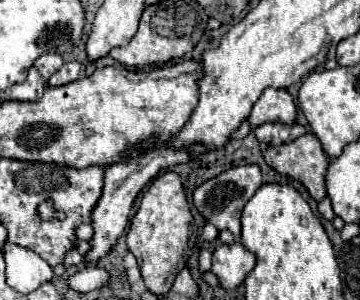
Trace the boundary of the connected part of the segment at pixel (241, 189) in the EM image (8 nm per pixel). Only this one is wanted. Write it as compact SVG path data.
M242 165L242 167L232 167L212 179L208 179L206 183L202 183L200 187L194 189L192 193L192 203L194 207L200 211L200 215L212 223L218 231L232 231L234 237L240 237L240 213L244 209L244 203L256 193L256 189L262 185L262 173L258 165Z

